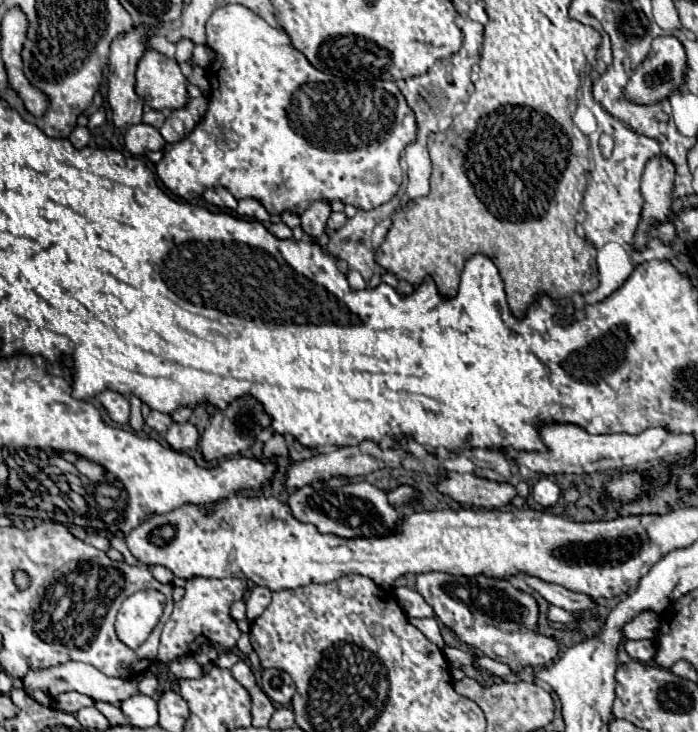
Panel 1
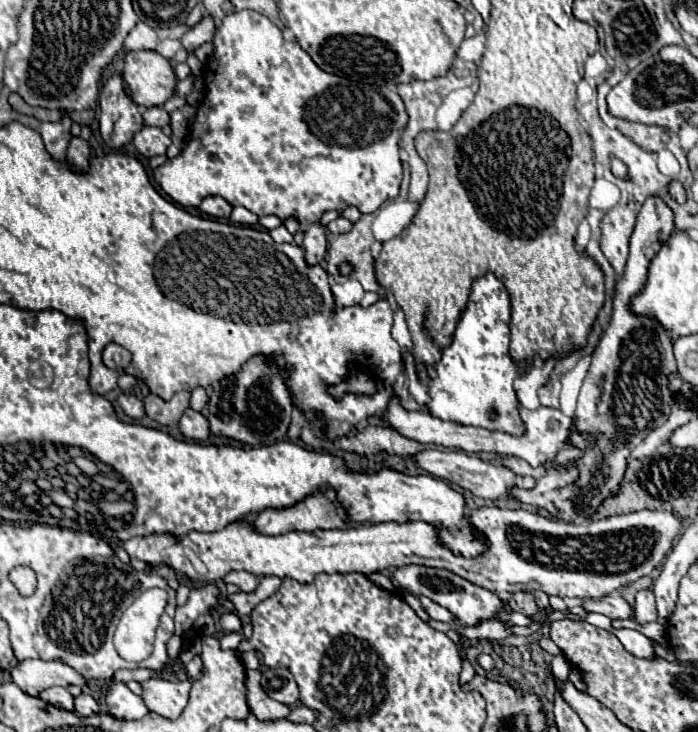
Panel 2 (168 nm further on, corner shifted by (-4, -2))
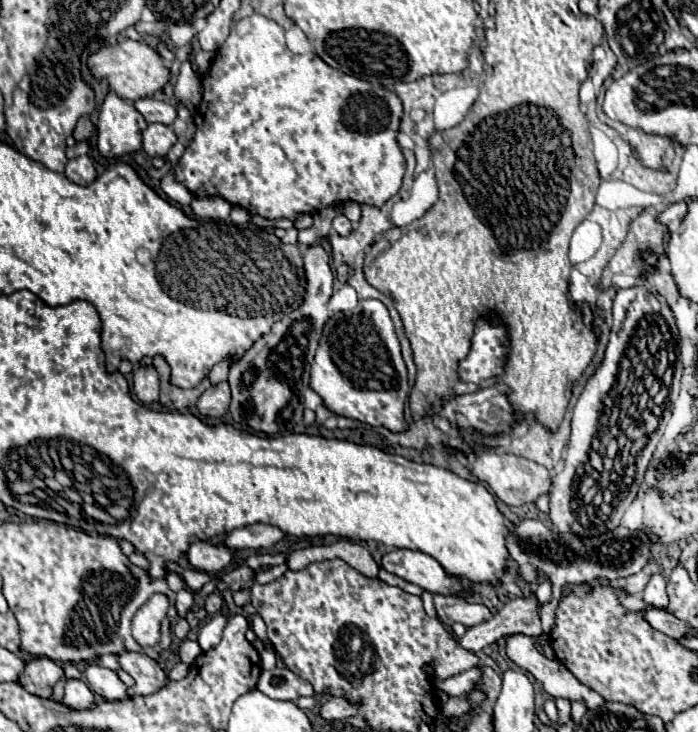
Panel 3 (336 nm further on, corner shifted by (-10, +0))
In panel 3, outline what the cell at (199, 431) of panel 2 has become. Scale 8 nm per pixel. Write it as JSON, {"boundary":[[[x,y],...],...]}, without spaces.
{"boundary":[[[221,382],[203,392],[203,396],[197,400],[197,410],[205,418],[221,418],[227,412],[229,398],[231,394],[227,388],[227,382]]]}

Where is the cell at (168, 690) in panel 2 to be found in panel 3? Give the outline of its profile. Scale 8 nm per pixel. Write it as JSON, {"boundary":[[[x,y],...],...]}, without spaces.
{"boundary":[[[125,652],[123,656],[119,656],[119,664],[137,682],[135,686],[128,688],[127,694],[129,697],[135,697],[137,694],[143,694],[143,696],[145,694],[155,694],[155,692],[163,690],[169,682],[169,678],[161,670],[161,666],[145,654]]]}

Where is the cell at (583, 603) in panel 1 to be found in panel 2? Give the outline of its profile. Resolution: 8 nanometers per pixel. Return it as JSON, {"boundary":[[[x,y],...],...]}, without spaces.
{"boundary":[[[621,594],[581,602],[587,612],[601,612],[611,620],[633,620],[633,608]]]}

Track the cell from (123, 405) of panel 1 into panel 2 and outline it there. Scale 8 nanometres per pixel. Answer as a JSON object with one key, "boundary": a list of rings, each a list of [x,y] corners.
{"boundary":[[[129,392],[129,394],[123,394],[119,396],[119,406],[123,408],[123,412],[131,418],[141,418],[145,414],[145,408],[143,408],[143,402],[141,398],[135,394],[135,392]]]}

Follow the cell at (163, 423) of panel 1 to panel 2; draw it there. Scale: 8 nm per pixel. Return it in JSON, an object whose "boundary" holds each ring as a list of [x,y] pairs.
{"boundary":[[[149,392],[143,398],[143,402],[145,402],[145,412],[149,418],[157,420],[163,426],[175,426],[181,414],[185,412],[185,408],[189,406],[189,398],[191,398],[191,392],[181,392],[181,394],[175,394],[169,402],[165,402],[157,394]]]}

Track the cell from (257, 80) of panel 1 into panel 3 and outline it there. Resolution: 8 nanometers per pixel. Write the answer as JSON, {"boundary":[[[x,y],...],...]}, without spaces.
{"boundary":[[[251,14],[247,18],[241,18],[233,24],[229,38],[225,44],[215,52],[215,58],[211,62],[209,72],[203,76],[203,100],[195,112],[195,126],[197,132],[191,140],[191,144],[185,148],[183,156],[179,158],[173,176],[179,184],[183,184],[193,196],[223,196],[233,206],[243,206],[251,214],[259,214],[265,218],[289,218],[295,220],[299,214],[315,214],[327,206],[339,206],[343,202],[357,202],[357,204],[369,204],[369,206],[383,206],[389,198],[393,198],[403,182],[405,174],[405,156],[397,144],[397,134],[401,128],[403,118],[403,102],[399,96],[385,86],[375,86],[367,80],[359,80],[353,76],[347,76],[345,72],[339,72],[325,64],[315,52],[307,54],[293,54],[285,44],[285,30],[261,16]]]}

